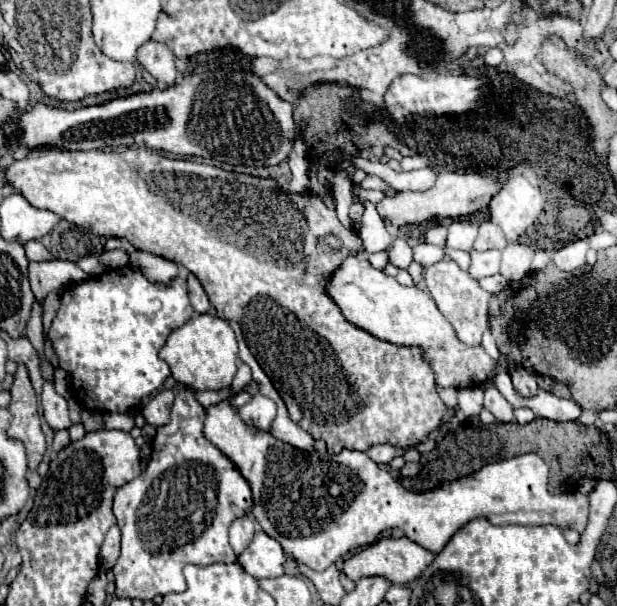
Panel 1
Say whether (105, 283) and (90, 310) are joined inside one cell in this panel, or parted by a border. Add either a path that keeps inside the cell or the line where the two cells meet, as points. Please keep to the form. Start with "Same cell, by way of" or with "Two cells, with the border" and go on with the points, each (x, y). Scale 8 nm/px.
Same cell, by way of (102, 297)

